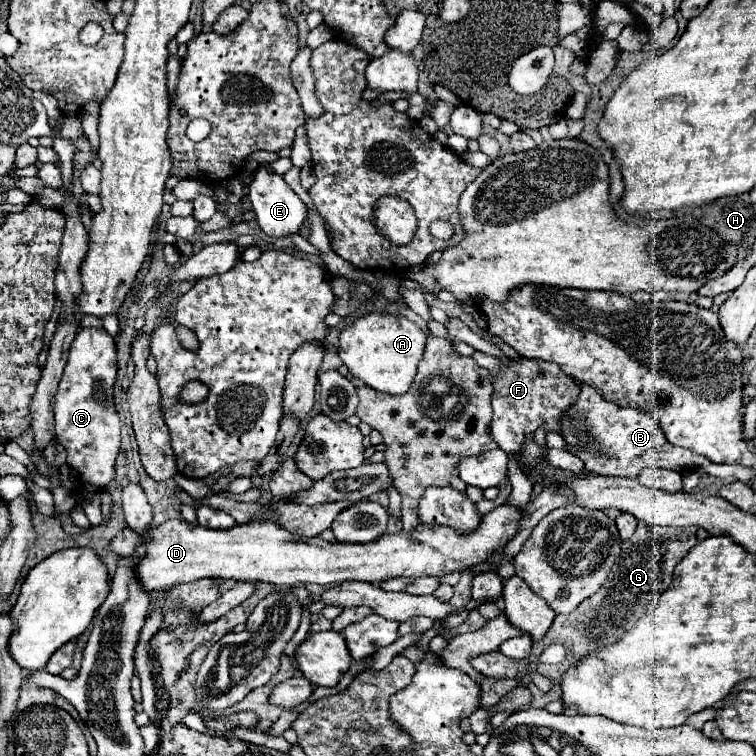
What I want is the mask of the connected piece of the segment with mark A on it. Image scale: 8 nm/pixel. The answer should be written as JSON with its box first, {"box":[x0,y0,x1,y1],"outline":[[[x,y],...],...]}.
{"box":[339,314,427,396],"outline":[[[365,314],[343,328],[339,336],[339,358],[349,368],[349,372],[363,380],[369,388],[401,396],[409,392],[409,386],[413,384],[417,366],[423,358],[425,342],[427,336],[423,330],[407,318],[389,314]]]}

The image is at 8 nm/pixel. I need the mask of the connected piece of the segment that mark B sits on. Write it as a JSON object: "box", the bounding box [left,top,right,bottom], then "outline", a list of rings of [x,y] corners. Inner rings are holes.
{"box":[561,384,755,484],"outline":[[[581,384],[579,400],[567,410],[561,420],[561,432],[567,442],[571,454],[579,456],[585,468],[593,474],[603,476],[625,476],[637,478],[643,468],[671,468],[679,472],[687,472],[693,466],[703,468],[711,476],[719,478],[735,478],[743,484],[751,484],[755,478],[755,470],[747,466],[729,466],[729,464],[713,464],[705,456],[699,456],[691,450],[677,448],[667,442],[661,424],[655,416],[637,410],[637,408],[621,408],[613,402],[607,402],[595,388]],[[569,416],[569,420],[567,420]]]}

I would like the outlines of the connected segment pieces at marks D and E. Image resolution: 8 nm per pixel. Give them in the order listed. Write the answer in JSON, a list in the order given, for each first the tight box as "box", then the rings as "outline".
[{"box":[109,502,521,590],"outline":[[[507,502],[489,512],[473,534],[453,534],[451,528],[421,524],[417,530],[381,536],[369,544],[329,544],[315,538],[293,536],[271,522],[237,524],[229,530],[209,530],[193,526],[181,518],[171,518],[145,534],[127,528],[109,542],[109,550],[117,558],[135,558],[139,546],[145,548],[143,558],[135,558],[133,572],[143,590],[163,590],[173,584],[195,582],[201,578],[231,578],[271,582],[277,586],[299,586],[307,582],[341,584],[345,580],[365,580],[377,584],[393,576],[443,576],[453,570],[467,570],[485,562],[517,532],[521,512]]]},{"box":[249,164,307,238],"outline":[[[267,164],[257,166],[253,180],[249,184],[249,200],[253,204],[253,212],[257,216],[261,230],[275,238],[299,232],[303,220],[307,218],[307,206],[303,204],[303,200],[293,192],[293,188],[283,180],[283,176],[273,172]]]}]

